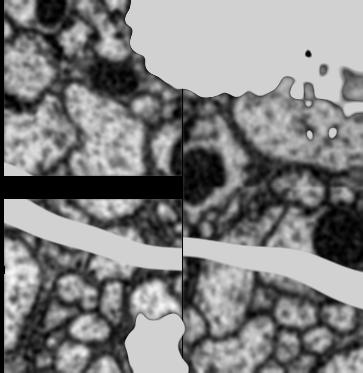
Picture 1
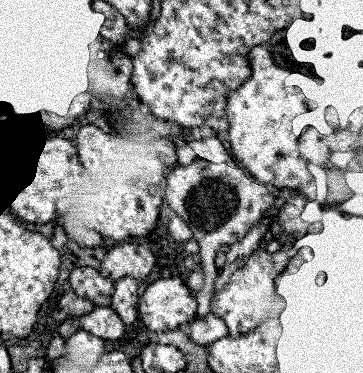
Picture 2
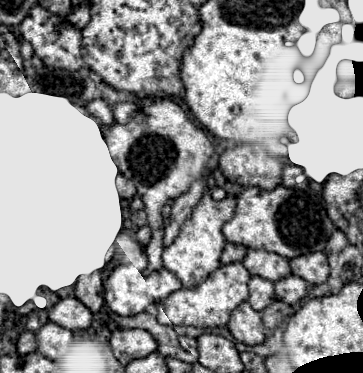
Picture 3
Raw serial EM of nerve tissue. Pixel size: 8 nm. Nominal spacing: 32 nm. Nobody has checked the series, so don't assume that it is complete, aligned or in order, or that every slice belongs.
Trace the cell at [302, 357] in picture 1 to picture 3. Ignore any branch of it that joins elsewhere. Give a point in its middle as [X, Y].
[277, 312]

